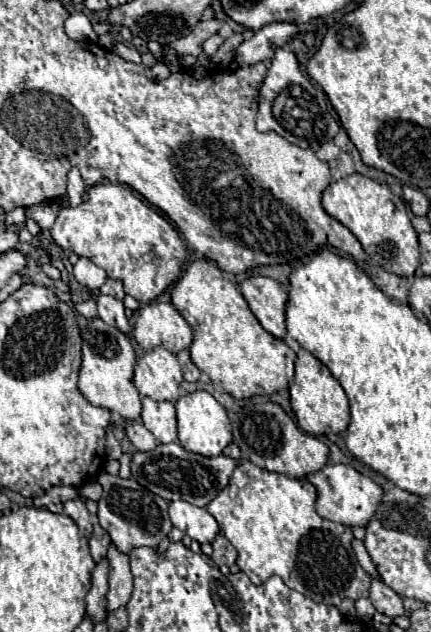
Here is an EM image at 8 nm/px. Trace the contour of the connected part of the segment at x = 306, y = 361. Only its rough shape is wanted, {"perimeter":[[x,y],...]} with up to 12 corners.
{"perimeter":[[299,350],[291,408],[307,434],[341,434],[349,400],[311,352]]}

